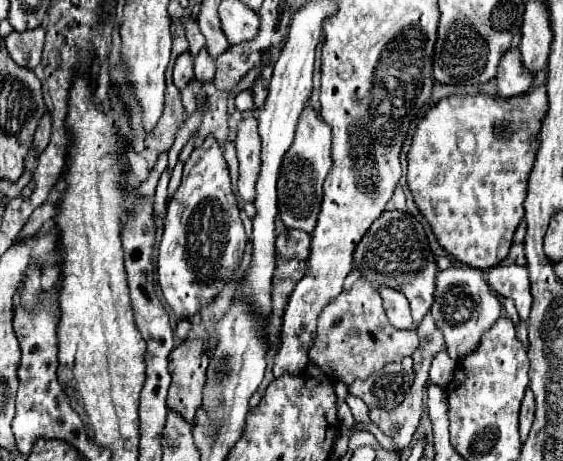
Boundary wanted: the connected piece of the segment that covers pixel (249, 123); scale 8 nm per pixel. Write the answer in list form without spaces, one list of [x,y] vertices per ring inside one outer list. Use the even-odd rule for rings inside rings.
[[[250,115],[240,121],[236,151],[240,161],[240,179],[238,179],[240,197],[244,201],[254,201],[256,177],[260,175],[260,135],[256,125],[256,115]]]

